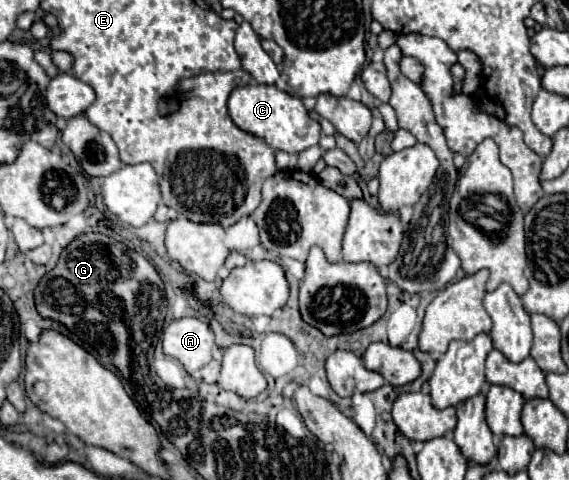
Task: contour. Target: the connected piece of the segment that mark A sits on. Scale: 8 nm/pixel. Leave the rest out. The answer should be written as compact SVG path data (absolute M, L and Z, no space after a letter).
M179 318L163 328L163 354L179 360L193 374L211 362L215 334L199 318Z

